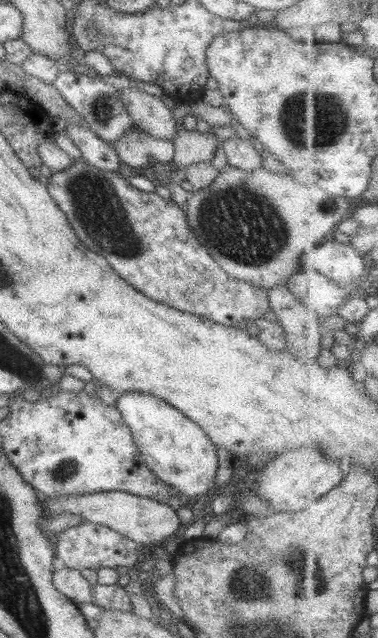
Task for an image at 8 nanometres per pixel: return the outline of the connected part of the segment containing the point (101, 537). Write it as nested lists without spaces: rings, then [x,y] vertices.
[[[84,520],[57,534],[55,557],[58,565],[70,569],[95,569],[138,566],[141,546],[116,530]]]

